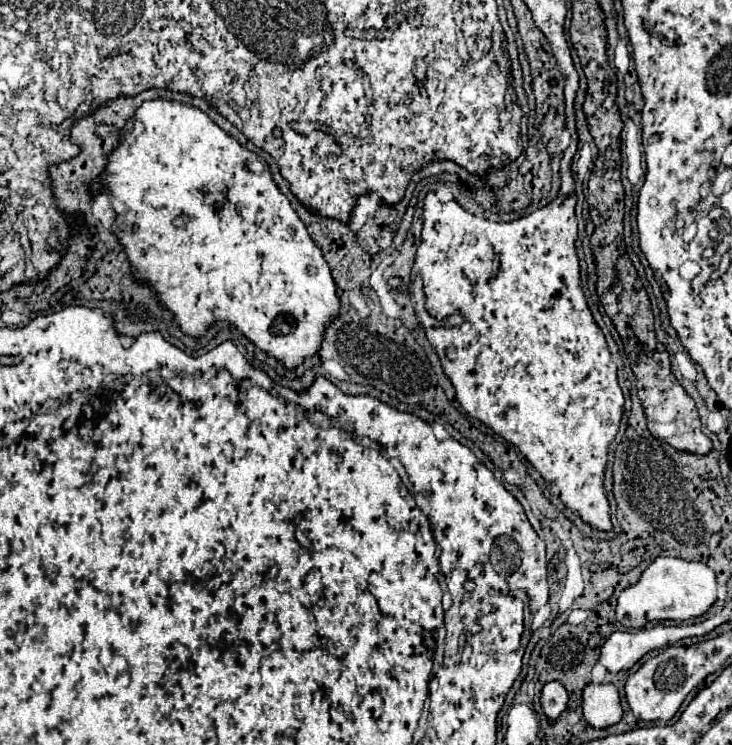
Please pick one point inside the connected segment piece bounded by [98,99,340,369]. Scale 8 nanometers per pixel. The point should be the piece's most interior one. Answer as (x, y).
(249, 260)

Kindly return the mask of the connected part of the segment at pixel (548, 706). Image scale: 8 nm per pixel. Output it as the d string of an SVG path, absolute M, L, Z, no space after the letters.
M558 681L546 683L542 689L542 695L540 695L540 705L550 719L560 717L560 713L566 711L566 705L568 705L568 693L566 693L564 685Z

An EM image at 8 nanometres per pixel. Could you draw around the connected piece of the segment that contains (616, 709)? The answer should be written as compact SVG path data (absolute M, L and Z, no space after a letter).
M612 683L586 685L582 691L582 707L584 719L596 729L616 725L622 719L618 689Z

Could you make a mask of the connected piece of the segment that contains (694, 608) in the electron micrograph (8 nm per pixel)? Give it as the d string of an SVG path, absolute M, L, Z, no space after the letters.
M658 557L642 573L640 581L624 589L618 597L616 619L624 627L642 629L656 621L686 621L704 615L716 601L716 575L698 561L684 561L676 557Z

